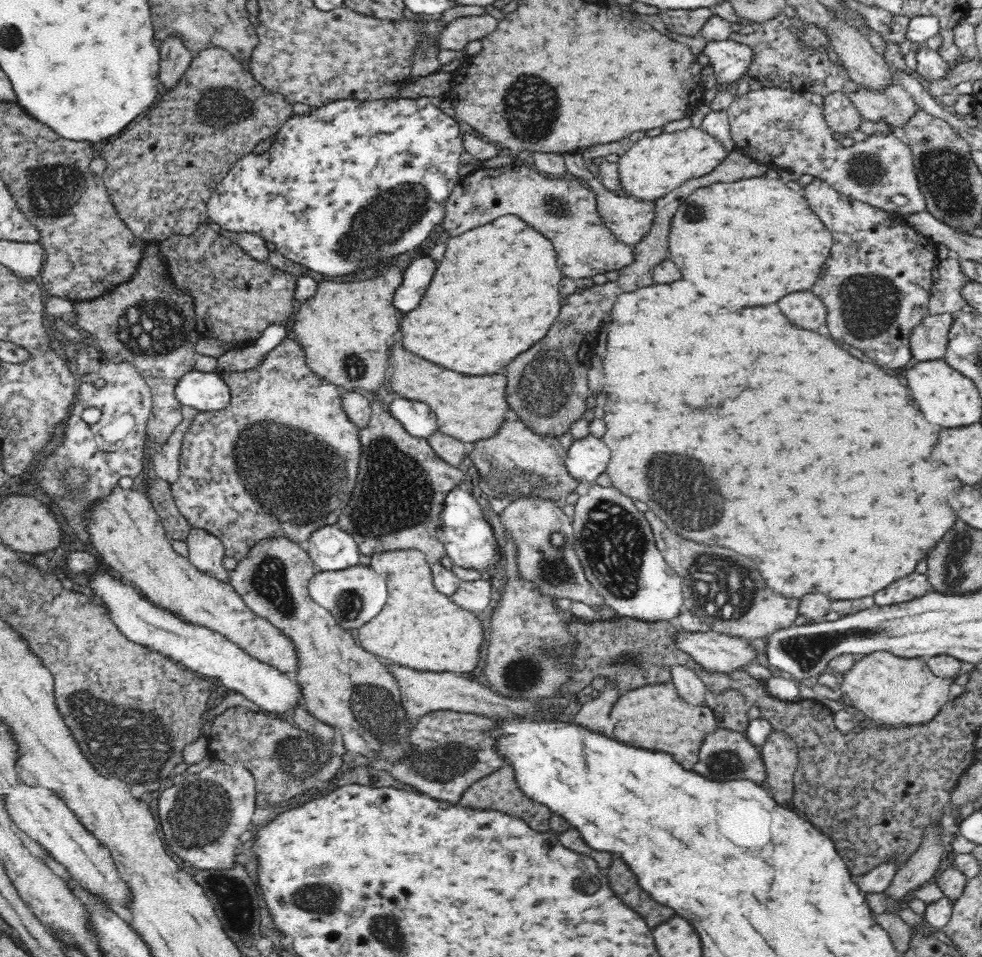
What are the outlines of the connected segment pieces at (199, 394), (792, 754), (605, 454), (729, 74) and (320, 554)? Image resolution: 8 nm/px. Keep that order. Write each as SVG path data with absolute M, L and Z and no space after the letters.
M216 372L184 374L176 384L175 395L182 405L200 412L222 410L233 400L228 383Z
M773 731L766 740L760 748L767 772L764 784L778 804L790 805L799 748L795 740L784 732Z
M590 434L573 440L566 452L565 466L579 483L592 483L606 472L610 460L611 449L603 439Z
M728 39L707 42L703 52L708 56L717 80L714 87L704 90L702 105L708 107L711 106L718 88L737 82L748 71L753 60L753 50L746 44Z
M338 526L315 530L302 548L306 548L316 571L338 571L358 565L358 546L349 532Z

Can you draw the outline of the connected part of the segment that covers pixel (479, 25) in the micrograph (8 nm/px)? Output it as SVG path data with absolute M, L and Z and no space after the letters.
M484 13L484 15L464 15L446 24L442 32L440 43L441 49L462 50L475 40L482 40L489 36L497 28L496 18Z

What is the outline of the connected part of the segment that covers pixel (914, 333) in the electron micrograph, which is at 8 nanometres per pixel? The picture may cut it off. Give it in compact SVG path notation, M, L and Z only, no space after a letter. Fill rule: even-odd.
M928 314L911 330L910 350L914 358L913 362L945 358L949 330L955 315Z

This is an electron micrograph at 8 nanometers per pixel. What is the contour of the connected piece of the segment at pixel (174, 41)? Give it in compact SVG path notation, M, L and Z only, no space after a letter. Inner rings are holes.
M168 36L160 42L160 56L162 66L159 81L170 90L183 77L194 53L186 48L179 36Z

